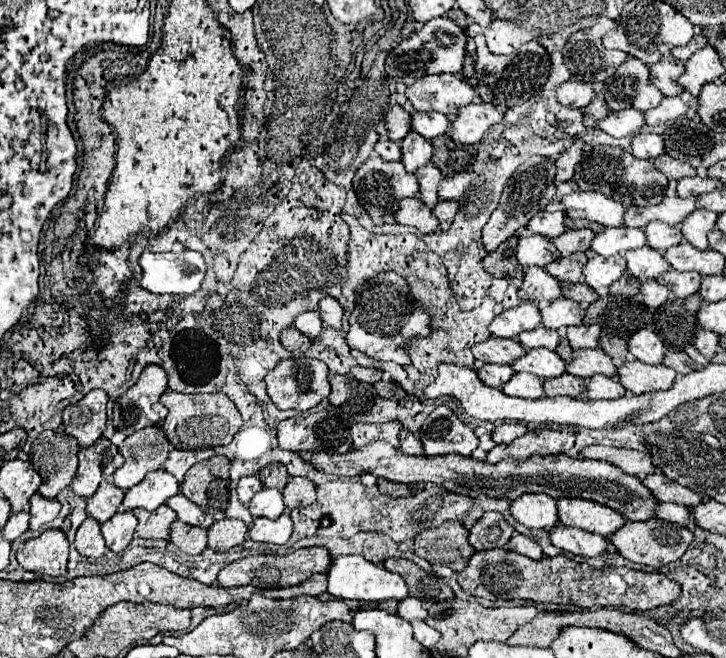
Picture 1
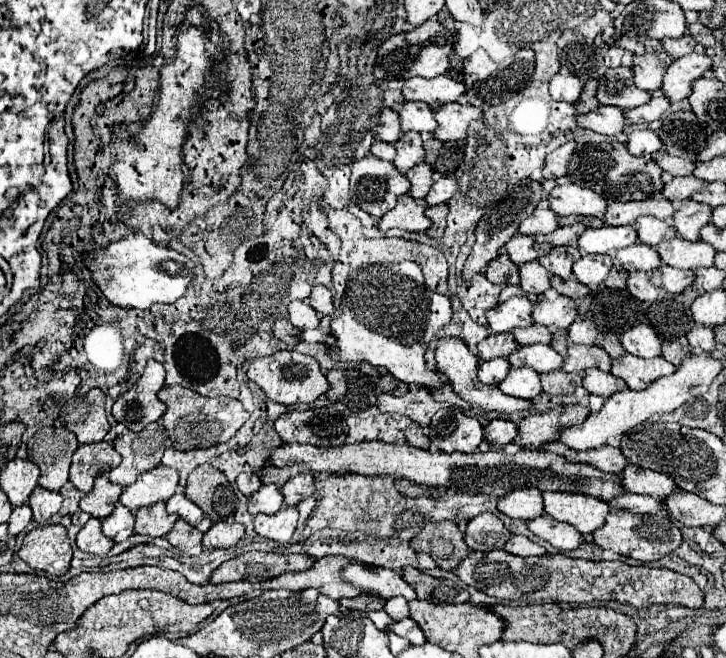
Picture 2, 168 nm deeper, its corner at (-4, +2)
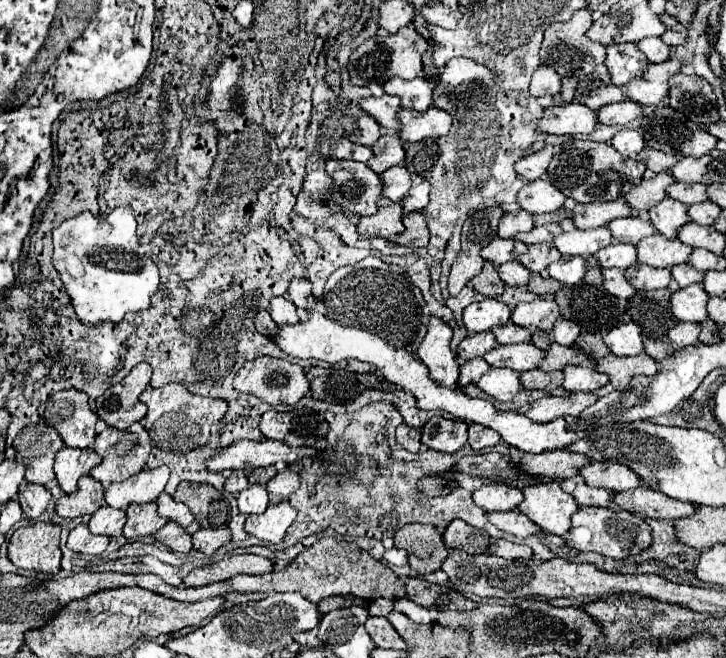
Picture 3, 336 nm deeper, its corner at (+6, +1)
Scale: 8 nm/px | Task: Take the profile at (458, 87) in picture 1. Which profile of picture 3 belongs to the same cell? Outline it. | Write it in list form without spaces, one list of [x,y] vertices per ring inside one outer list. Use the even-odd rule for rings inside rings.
[[[418,76],[414,80],[390,78],[388,82],[384,82],[384,92],[398,96],[402,108],[424,112],[432,106],[432,86],[424,76]]]

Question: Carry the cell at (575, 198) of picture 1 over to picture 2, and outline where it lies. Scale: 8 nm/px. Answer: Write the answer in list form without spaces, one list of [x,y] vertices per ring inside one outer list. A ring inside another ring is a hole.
[[[568,183],[568,185],[558,185],[552,189],[550,197],[550,207],[558,215],[590,215],[590,217],[604,217],[606,213],[606,199],[598,197],[592,189]]]

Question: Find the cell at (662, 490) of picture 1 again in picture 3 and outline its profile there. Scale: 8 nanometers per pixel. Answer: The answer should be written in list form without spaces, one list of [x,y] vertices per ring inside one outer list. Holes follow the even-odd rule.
[[[590,462],[588,466],[582,466],[578,474],[588,486],[606,488],[612,492],[632,490],[640,486],[640,478],[632,470],[616,462]]]

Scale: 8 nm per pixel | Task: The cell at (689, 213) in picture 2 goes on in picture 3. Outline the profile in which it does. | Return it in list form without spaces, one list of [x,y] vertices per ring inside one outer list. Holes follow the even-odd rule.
[[[668,196],[656,206],[652,206],[648,212],[650,212],[650,222],[656,228],[656,232],[666,238],[676,238],[676,230],[684,226],[686,222],[690,222],[688,206]]]

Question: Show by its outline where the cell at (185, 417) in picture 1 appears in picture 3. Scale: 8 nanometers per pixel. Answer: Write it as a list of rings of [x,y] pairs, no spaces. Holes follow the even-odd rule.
[[[166,384],[166,386],[162,386],[162,388],[150,388],[150,386],[148,386],[148,388],[140,394],[140,402],[144,402],[144,404],[148,406],[148,414],[146,414],[146,418],[144,418],[144,428],[148,430],[152,442],[154,442],[156,446],[160,446],[162,450],[164,450],[164,440],[170,440],[170,438],[164,438],[164,436],[174,436],[174,438],[172,438],[172,440],[174,440],[174,446],[176,446],[176,442],[182,440],[182,448],[188,450],[188,452],[194,450],[194,448],[198,448],[198,446],[204,446],[204,444],[208,442],[208,438],[210,438],[210,426],[216,424],[216,422],[220,422],[222,416],[226,414],[226,410],[228,410],[228,404],[226,404],[224,400],[202,398],[202,396],[196,396],[196,394],[190,394],[190,392],[188,392],[184,386],[180,386],[180,384]]]

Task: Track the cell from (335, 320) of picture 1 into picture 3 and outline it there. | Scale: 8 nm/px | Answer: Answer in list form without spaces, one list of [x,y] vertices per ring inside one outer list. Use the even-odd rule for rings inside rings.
[[[294,278],[288,286],[288,296],[296,304],[296,308],[306,308],[308,306],[308,296],[310,296],[310,282],[306,278]]]

